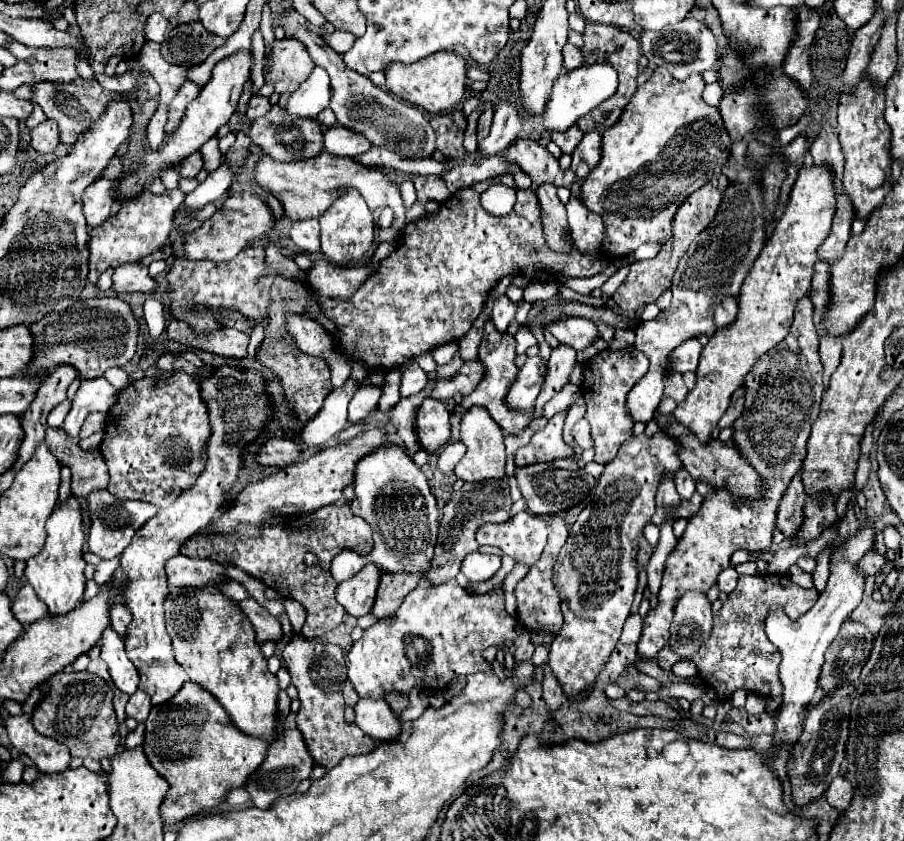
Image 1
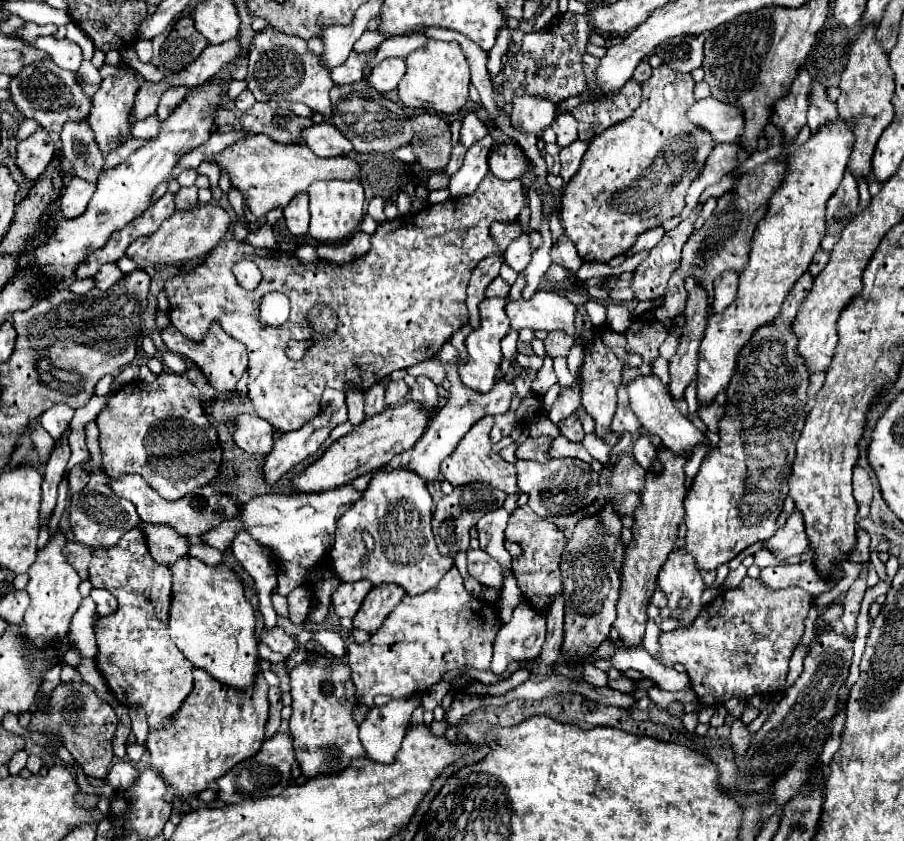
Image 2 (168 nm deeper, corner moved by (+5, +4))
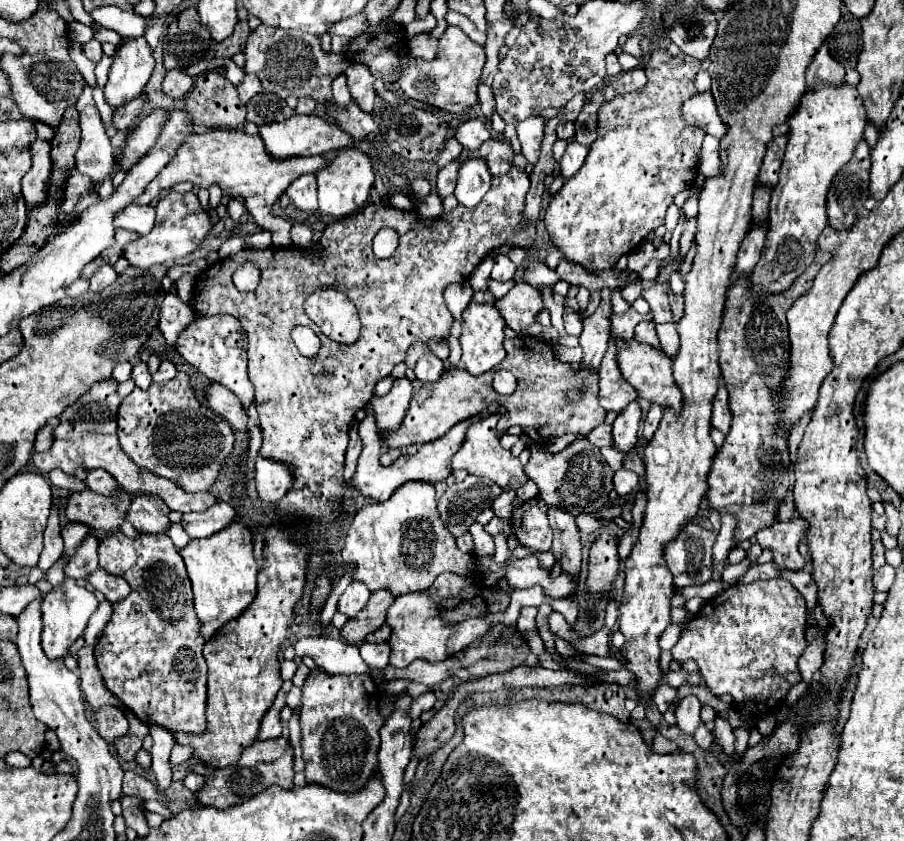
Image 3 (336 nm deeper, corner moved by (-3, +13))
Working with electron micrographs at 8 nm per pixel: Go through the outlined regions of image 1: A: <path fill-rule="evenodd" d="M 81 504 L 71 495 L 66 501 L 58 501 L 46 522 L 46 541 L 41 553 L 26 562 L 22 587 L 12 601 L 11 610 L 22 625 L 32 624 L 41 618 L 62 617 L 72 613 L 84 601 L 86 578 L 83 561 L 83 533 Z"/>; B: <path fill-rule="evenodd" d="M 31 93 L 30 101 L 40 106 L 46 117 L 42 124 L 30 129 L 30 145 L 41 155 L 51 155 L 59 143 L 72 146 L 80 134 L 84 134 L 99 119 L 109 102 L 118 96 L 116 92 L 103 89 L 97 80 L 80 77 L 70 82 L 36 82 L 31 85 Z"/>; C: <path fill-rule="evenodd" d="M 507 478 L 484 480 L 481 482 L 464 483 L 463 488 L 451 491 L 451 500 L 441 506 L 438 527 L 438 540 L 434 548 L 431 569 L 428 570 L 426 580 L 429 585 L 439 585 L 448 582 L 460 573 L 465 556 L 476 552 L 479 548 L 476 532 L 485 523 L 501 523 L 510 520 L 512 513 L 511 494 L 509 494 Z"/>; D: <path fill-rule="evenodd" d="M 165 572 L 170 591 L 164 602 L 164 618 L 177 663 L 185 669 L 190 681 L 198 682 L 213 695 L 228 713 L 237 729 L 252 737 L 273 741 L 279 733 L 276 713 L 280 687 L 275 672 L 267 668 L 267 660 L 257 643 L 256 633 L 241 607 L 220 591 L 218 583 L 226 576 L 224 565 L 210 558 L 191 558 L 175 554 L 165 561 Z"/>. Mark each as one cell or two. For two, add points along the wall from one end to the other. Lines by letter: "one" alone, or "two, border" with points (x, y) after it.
A: two, border (25, 582), (32, 587), (33, 592), (45, 606), (47, 615)
B: two, border (46, 119), (48, 118), (55, 122), (60, 142)
C: one
D: two, border (215, 582), (209, 581), (200, 586), (180, 585), (170, 587)

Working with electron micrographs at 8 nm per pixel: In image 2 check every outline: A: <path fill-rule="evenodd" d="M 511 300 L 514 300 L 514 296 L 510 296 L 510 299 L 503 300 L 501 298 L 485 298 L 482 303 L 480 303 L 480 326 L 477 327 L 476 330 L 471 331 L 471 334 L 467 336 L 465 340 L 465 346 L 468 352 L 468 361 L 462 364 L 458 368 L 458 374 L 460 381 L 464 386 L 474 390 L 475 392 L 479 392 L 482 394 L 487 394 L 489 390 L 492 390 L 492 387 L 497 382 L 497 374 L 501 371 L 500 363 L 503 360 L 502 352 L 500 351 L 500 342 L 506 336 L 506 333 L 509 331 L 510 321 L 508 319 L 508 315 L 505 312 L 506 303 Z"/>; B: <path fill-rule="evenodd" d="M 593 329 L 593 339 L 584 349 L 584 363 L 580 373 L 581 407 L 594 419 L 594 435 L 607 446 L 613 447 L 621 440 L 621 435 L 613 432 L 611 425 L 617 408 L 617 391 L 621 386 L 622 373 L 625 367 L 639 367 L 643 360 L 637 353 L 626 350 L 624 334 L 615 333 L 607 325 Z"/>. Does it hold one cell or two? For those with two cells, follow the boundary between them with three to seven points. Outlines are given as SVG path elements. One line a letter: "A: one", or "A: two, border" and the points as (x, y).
A: one
B: one

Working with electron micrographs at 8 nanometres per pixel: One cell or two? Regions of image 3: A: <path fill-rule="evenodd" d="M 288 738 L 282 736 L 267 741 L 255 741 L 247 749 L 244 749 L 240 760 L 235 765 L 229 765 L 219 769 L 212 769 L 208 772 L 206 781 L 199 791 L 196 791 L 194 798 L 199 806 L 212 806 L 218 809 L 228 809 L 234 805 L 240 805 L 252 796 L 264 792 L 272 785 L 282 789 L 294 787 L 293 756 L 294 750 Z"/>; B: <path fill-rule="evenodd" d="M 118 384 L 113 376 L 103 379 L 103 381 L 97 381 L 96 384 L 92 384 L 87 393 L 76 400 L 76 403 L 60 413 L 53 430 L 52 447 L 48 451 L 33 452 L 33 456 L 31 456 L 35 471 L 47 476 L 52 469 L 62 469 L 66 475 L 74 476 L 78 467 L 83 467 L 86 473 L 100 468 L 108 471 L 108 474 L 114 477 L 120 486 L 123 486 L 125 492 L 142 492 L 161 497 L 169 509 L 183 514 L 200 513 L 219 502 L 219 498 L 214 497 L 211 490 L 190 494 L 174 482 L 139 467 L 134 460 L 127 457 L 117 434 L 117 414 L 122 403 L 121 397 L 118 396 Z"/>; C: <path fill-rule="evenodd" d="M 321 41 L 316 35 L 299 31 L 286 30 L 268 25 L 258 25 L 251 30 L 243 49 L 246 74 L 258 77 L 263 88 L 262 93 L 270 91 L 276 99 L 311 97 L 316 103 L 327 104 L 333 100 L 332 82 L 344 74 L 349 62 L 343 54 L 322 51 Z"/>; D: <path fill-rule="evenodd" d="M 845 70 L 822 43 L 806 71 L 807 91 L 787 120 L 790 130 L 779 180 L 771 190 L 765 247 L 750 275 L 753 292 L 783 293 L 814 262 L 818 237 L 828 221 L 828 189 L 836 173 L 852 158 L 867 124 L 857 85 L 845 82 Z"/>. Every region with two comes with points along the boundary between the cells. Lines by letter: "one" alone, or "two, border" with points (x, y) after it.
A: one
B: one
C: one
D: two, border (844, 82), (818, 82), (813, 87), (807, 88)

